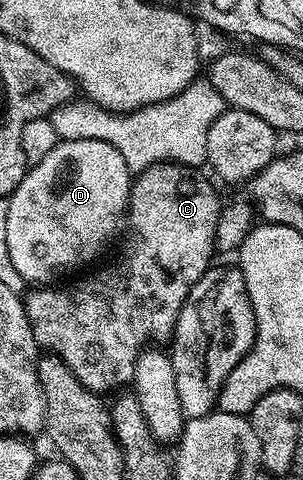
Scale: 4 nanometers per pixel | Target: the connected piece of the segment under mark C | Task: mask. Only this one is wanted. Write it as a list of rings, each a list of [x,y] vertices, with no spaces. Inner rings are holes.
[[[160,163],[158,165],[150,165],[144,173],[140,174],[132,182],[129,190],[129,208],[127,210],[127,233],[129,229],[129,254],[122,261],[117,261],[114,265],[109,265],[106,269],[101,269],[98,273],[93,273],[90,277],[82,279],[78,285],[73,285],[70,289],[57,289],[61,287],[33,287],[30,288],[29,294],[24,294],[25,314],[29,320],[29,326],[33,332],[33,338],[37,340],[38,346],[42,350],[48,351],[52,356],[63,359],[63,363],[67,367],[71,367],[71,371],[75,375],[75,379],[79,379],[79,383],[83,383],[83,387],[87,387],[91,392],[98,395],[105,395],[108,389],[120,390],[122,387],[128,386],[133,380],[133,369],[137,365],[137,359],[141,356],[143,350],[150,343],[161,343],[157,341],[168,342],[173,336],[177,320],[181,314],[183,303],[187,299],[187,295],[191,291],[191,287],[195,287],[195,283],[199,283],[199,279],[205,276],[205,272],[211,267],[209,261],[215,257],[217,247],[217,224],[219,223],[219,215],[223,208],[223,201],[217,198],[217,193],[200,177],[200,172],[194,171],[192,168],[176,163]]]

